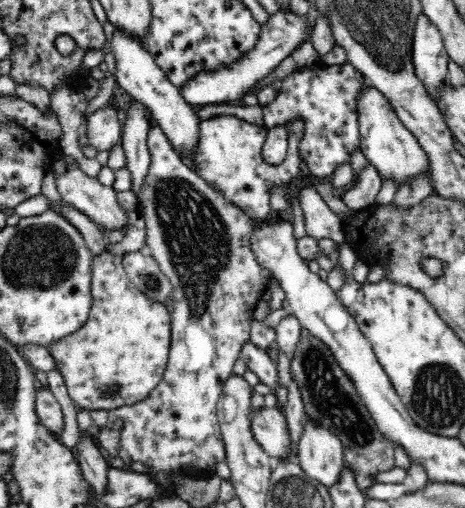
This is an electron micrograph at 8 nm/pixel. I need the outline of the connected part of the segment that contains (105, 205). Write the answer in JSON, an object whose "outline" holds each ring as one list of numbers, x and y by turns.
{"outline":[[68,163,63,169,63,173,55,174,56,189,63,202,86,214,105,232,109,232,111,229,122,229,122,226,126,227,128,224,127,212,118,205,117,192,112,187,104,186,96,177,86,175,76,163]]}

